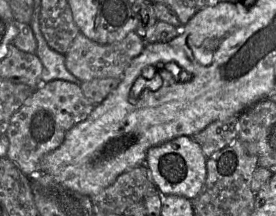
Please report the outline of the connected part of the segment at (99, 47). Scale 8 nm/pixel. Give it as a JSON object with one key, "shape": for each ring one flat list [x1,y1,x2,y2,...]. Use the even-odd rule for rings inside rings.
{"shape":[[134,31,113,44,96,43,79,32,65,54,65,66,81,82,103,78,121,79,130,62,143,51,145,45,144,40]]}

